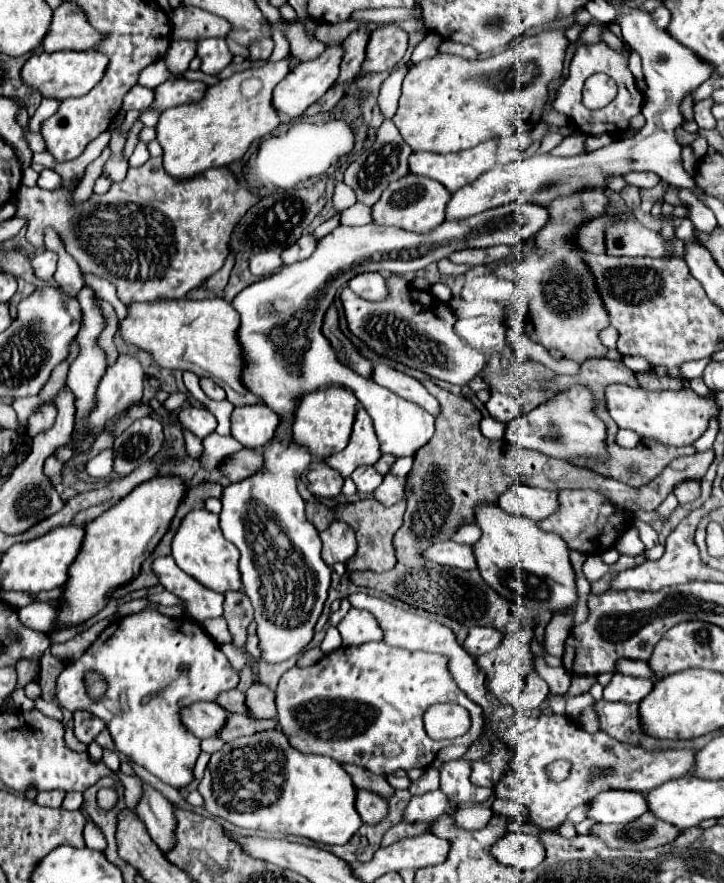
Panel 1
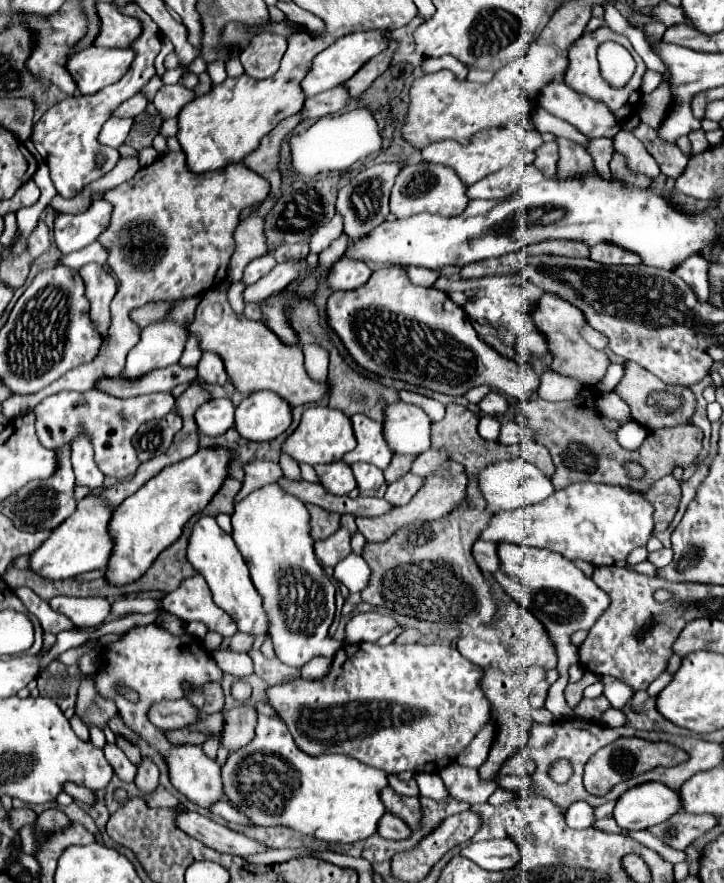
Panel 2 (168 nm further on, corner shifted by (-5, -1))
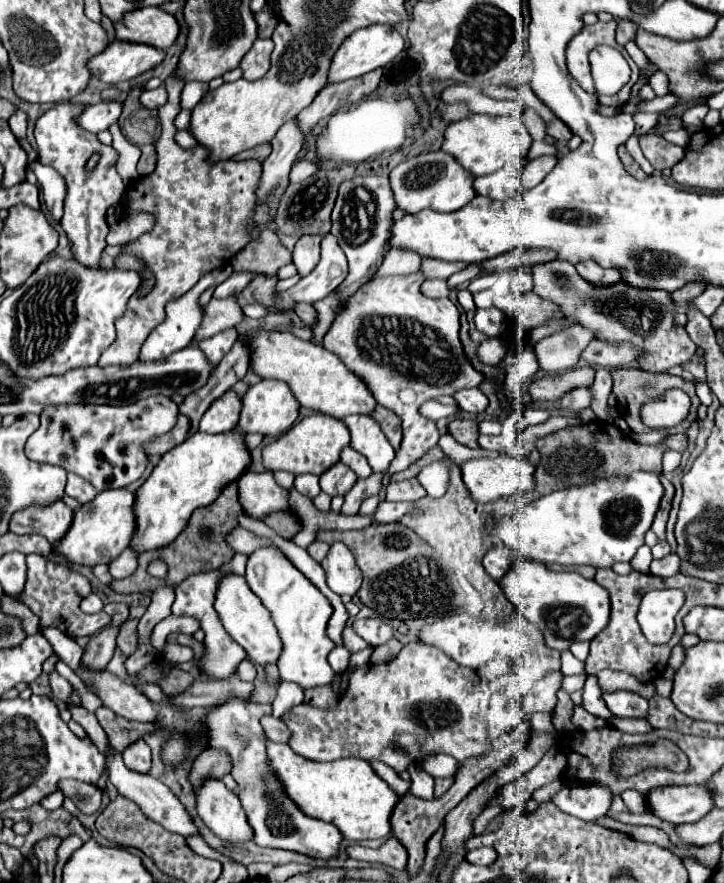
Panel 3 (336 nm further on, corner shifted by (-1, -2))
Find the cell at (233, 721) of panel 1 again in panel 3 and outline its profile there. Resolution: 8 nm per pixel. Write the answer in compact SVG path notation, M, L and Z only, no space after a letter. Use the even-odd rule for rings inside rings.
M100 707L96 711L96 719L100 721L100 725L108 731L108 739L114 745L114 749L118 749L120 753L130 747L132 743L136 743L140 737L160 731L162 725L160 723L138 723L138 721L126 721L122 717L118 717L114 711L110 711L108 707Z

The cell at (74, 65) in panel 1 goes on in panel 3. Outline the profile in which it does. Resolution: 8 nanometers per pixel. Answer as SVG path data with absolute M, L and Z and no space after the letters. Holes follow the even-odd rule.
M112 41L100 55L94 55L86 67L92 77L98 77L106 85L118 85L122 81L128 81L156 63L164 59L164 51L150 47L150 45L138 45L138 43L126 43L126 41Z

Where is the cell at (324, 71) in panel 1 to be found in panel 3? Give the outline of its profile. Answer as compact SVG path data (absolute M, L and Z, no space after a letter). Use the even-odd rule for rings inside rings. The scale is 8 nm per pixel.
M386 25L362 27L362 29L354 31L350 37L346 37L342 41L340 49L334 53L334 57L330 61L330 71L328 71L328 83L354 79L358 75L366 75L368 71L372 71L376 67L384 67L402 49L404 49L404 39L398 35L398 31L394 31L394 27L386 27Z

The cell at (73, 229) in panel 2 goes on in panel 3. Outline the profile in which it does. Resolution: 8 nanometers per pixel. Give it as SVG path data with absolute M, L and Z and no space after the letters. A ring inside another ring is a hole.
M32 161L30 167L32 167L34 175L38 177L42 189L44 189L42 195L44 195L44 203L46 203L50 217L54 221L60 221L62 219L62 201L64 201L64 195L66 195L64 179L52 167L42 165L40 161Z

